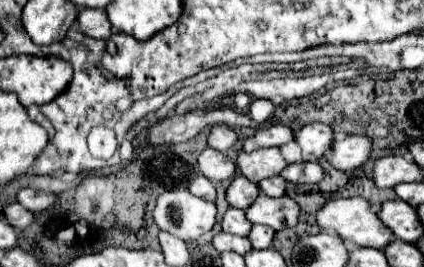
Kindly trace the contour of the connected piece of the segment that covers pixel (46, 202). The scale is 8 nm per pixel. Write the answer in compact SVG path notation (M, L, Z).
M21 188L17 192L17 202L31 210L31 212L37 212L37 210L45 210L49 208L53 202L55 202L55 194L49 194L49 192L37 192L33 188Z

